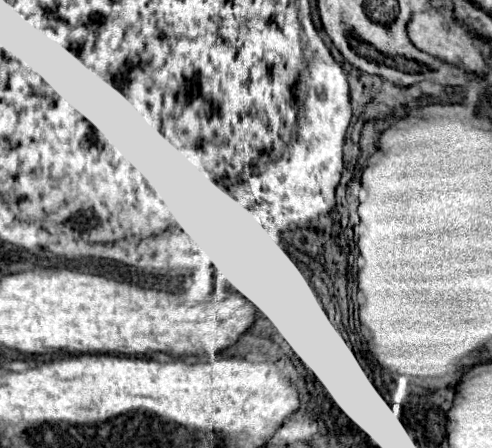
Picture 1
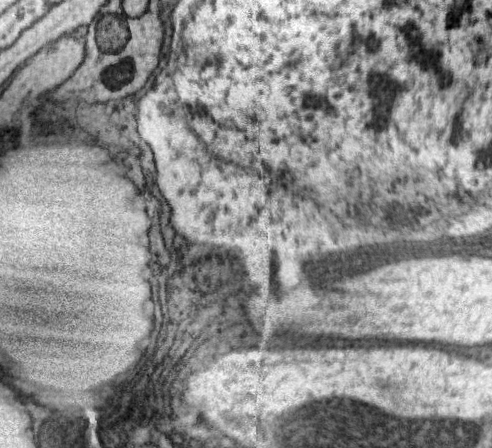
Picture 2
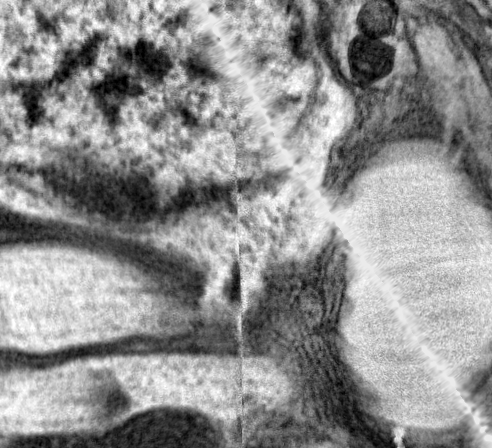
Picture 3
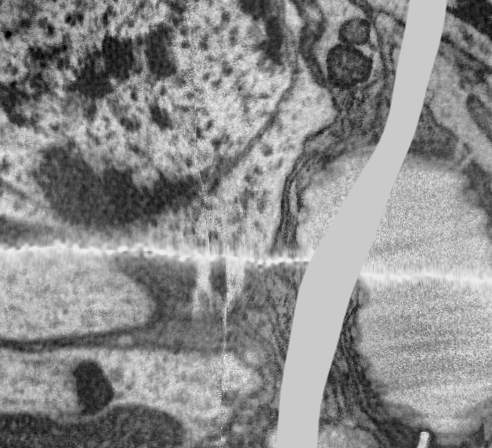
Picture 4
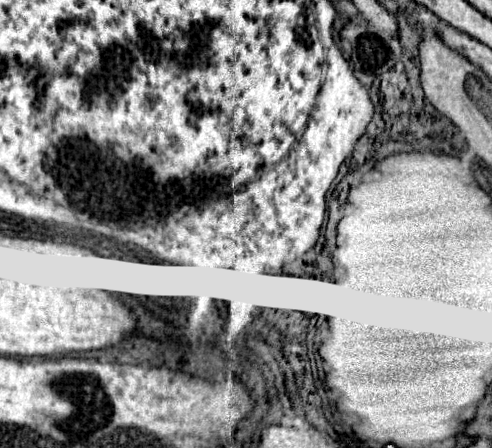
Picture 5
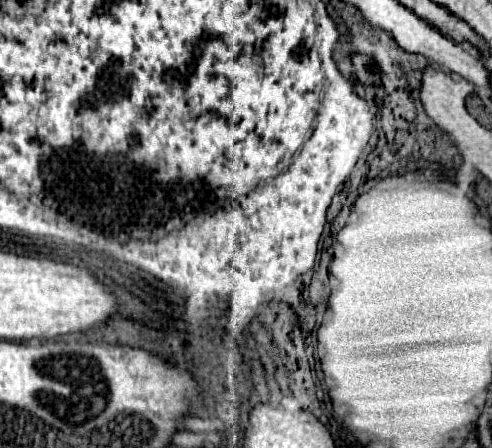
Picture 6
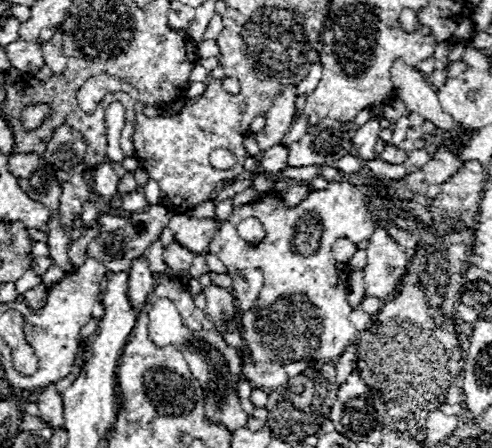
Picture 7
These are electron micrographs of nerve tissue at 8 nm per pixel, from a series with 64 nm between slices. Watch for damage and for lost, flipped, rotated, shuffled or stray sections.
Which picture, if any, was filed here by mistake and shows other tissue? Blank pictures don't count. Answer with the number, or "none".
7

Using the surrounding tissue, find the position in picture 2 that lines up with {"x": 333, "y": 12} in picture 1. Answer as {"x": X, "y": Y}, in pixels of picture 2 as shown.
{"x": 150, "y": 43}

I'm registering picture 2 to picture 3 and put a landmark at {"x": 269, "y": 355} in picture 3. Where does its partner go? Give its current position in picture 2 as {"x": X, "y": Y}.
{"x": 229, "y": 353}

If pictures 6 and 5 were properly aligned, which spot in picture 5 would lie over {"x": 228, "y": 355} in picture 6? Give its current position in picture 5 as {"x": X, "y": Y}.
{"x": 226, "y": 371}

